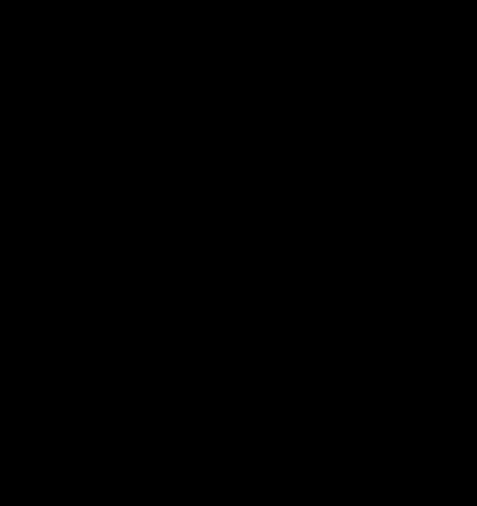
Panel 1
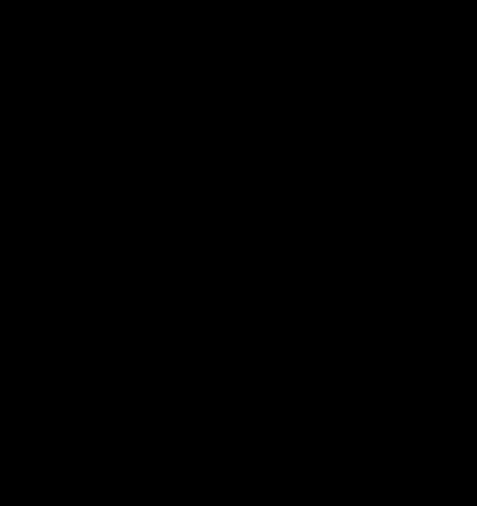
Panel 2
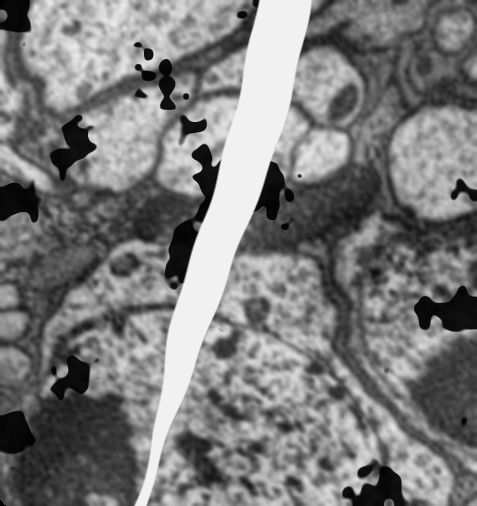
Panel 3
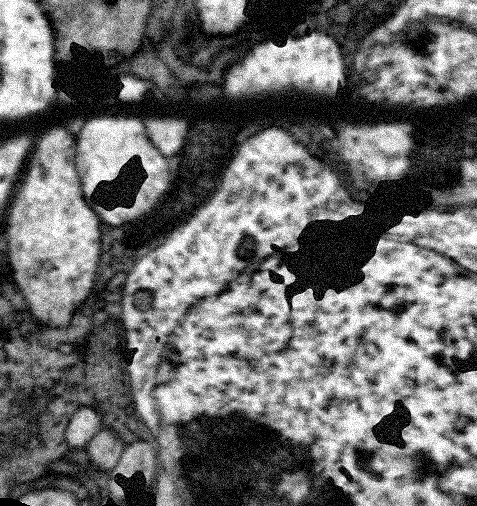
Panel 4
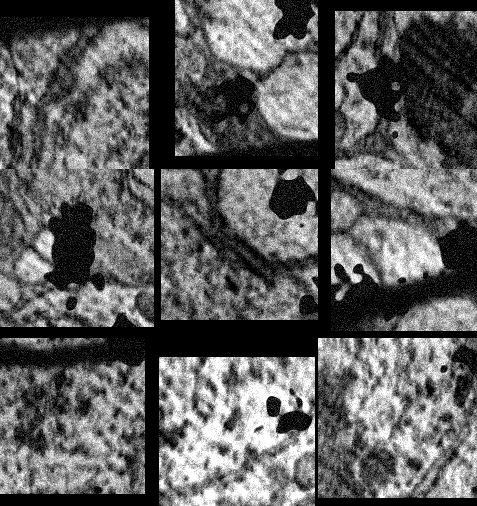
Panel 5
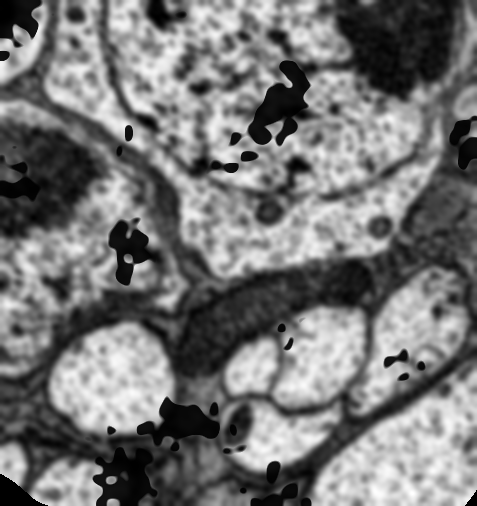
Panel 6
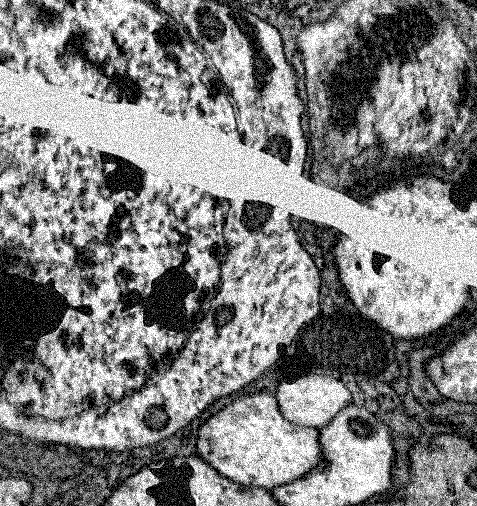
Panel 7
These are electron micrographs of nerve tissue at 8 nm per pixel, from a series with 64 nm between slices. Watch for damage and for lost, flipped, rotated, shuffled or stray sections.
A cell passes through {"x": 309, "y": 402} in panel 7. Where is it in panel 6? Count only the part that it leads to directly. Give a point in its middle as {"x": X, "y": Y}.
{"x": 252, "y": 366}

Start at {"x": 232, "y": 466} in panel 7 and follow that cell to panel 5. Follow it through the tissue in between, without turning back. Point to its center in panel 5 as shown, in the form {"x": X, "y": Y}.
{"x": 312, "y": 99}

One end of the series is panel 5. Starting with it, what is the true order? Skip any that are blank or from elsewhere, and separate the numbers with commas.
5, 3, 6, 4, 7

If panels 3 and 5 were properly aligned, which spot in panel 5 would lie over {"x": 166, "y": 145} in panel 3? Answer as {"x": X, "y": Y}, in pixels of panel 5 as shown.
{"x": 277, "y": 62}

